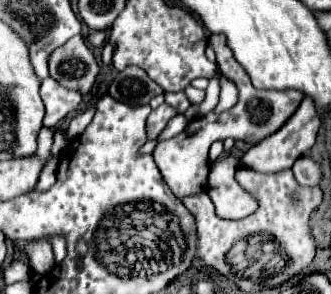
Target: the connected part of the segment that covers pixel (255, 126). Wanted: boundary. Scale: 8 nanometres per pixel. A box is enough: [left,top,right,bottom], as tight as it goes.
[153,35,303,199]

